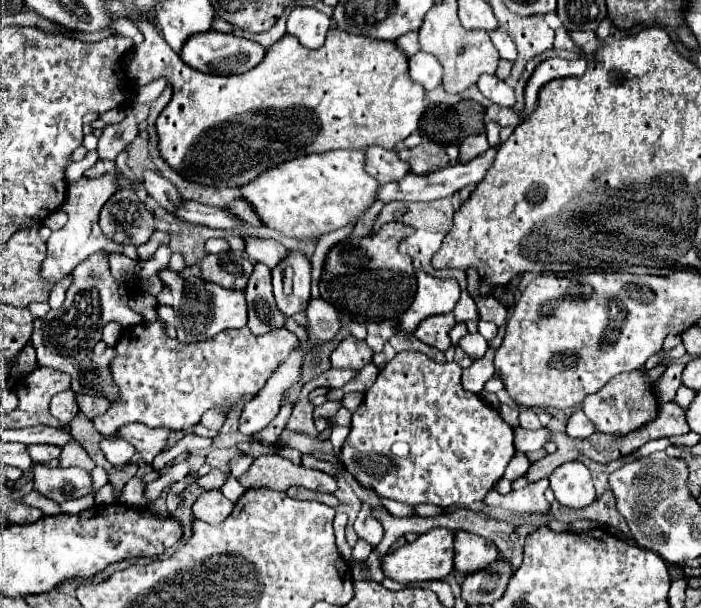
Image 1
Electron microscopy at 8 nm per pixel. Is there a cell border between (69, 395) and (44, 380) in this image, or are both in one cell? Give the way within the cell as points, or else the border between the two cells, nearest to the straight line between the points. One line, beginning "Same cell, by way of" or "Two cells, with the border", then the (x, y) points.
Two cells, with the border (66, 427), (60, 425), (60, 422), (51, 416), (48, 407), (55, 394), (71, 389)

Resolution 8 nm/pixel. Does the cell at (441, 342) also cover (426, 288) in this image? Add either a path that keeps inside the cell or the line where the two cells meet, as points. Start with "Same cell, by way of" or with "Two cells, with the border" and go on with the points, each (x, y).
Two cells, with the border (412, 334), (415, 331), (415, 328), (419, 325), (419, 322), (422, 322), (425, 318), (430, 318), (435, 314), (446, 314), (447, 312), (453, 311)

